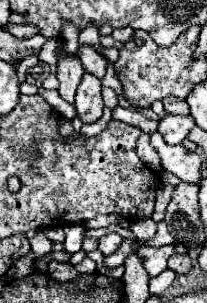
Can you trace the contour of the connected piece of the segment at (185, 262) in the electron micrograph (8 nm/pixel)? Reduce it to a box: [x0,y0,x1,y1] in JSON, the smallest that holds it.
[169,253,191,273]

